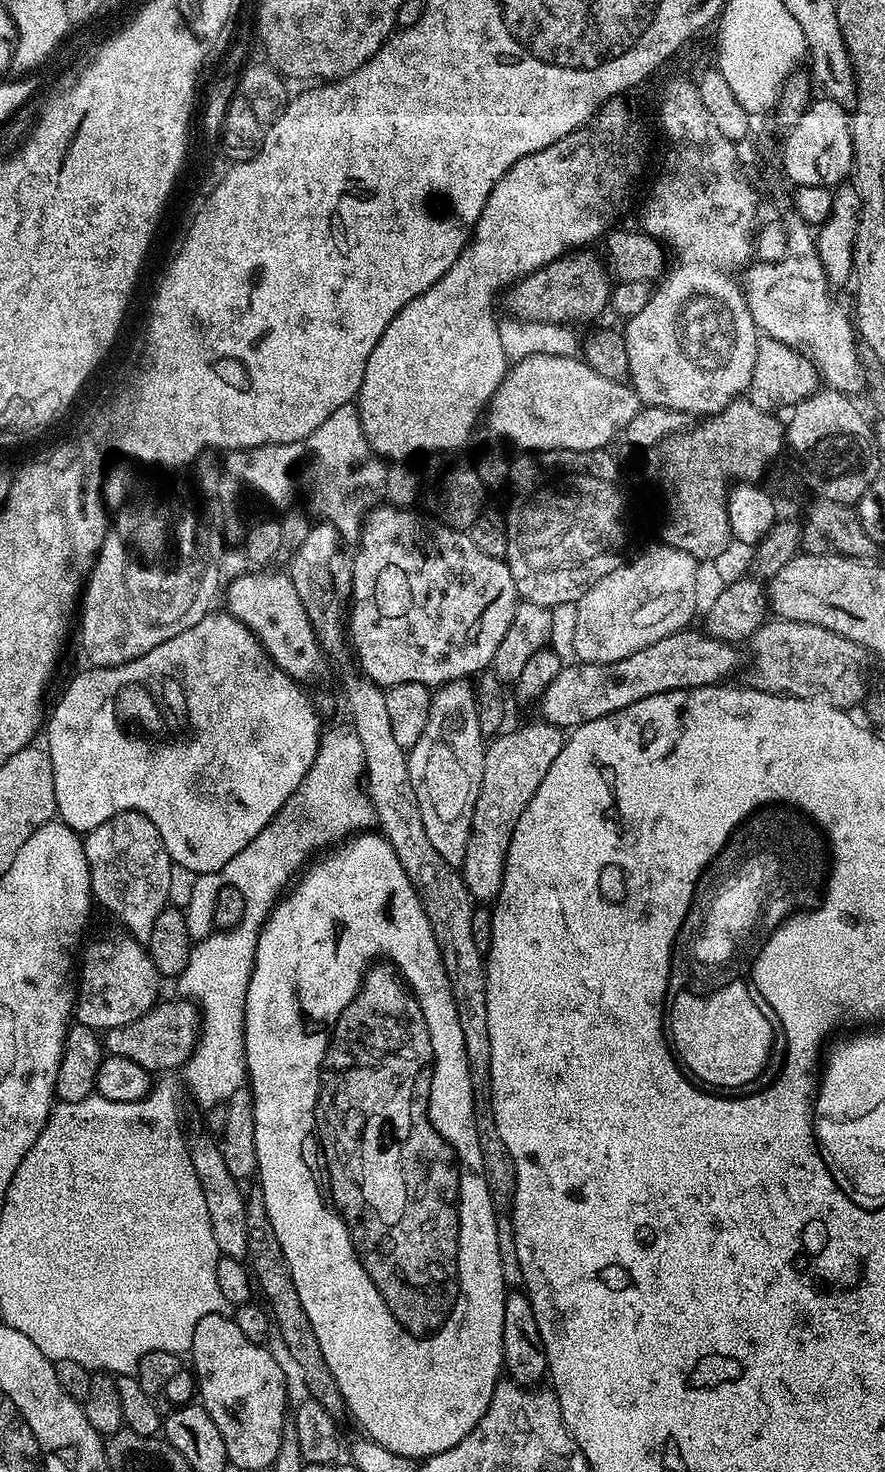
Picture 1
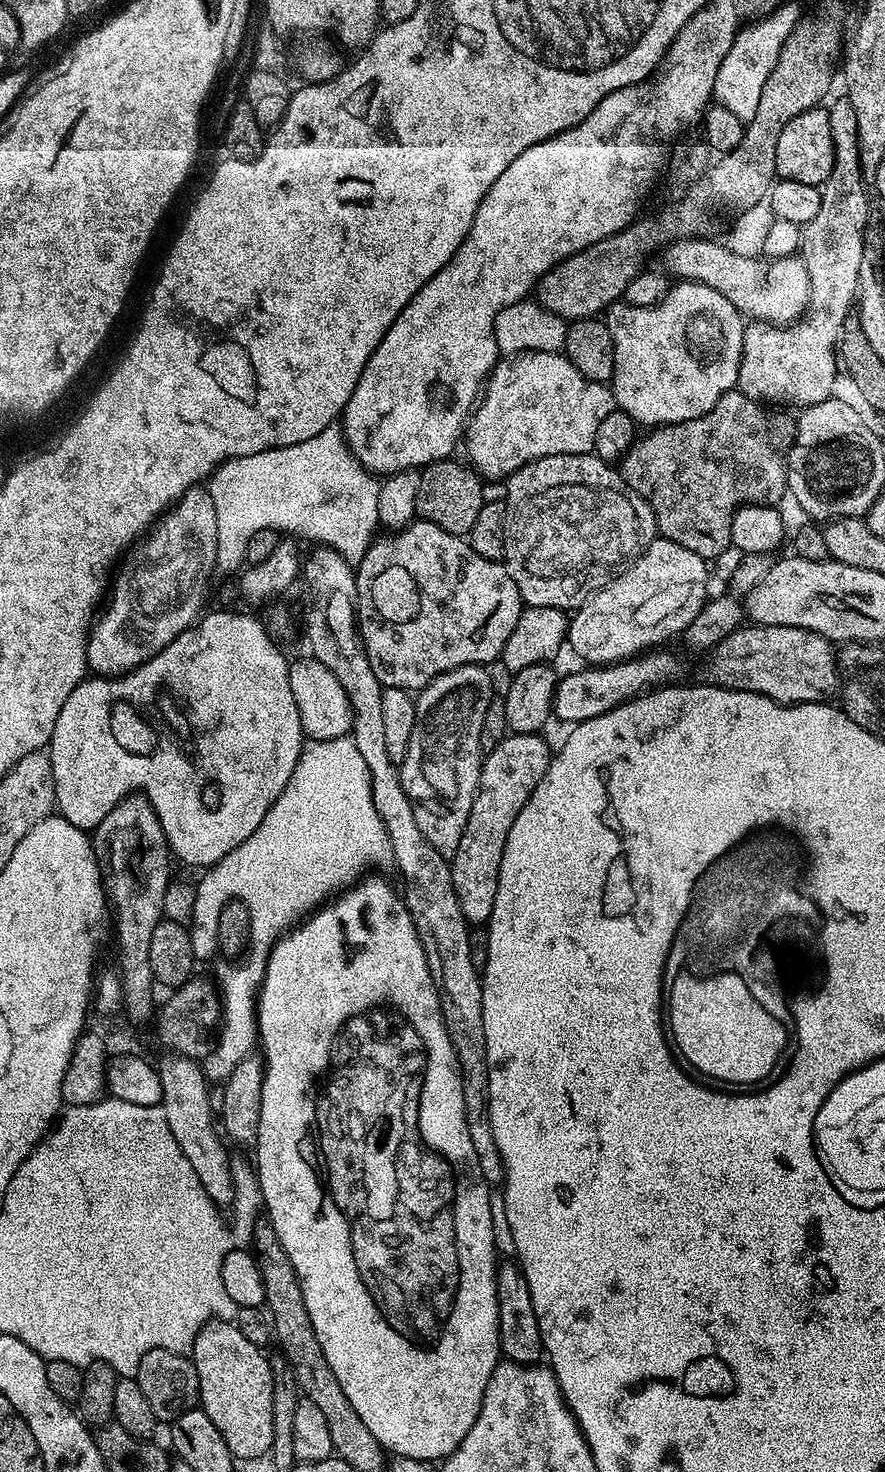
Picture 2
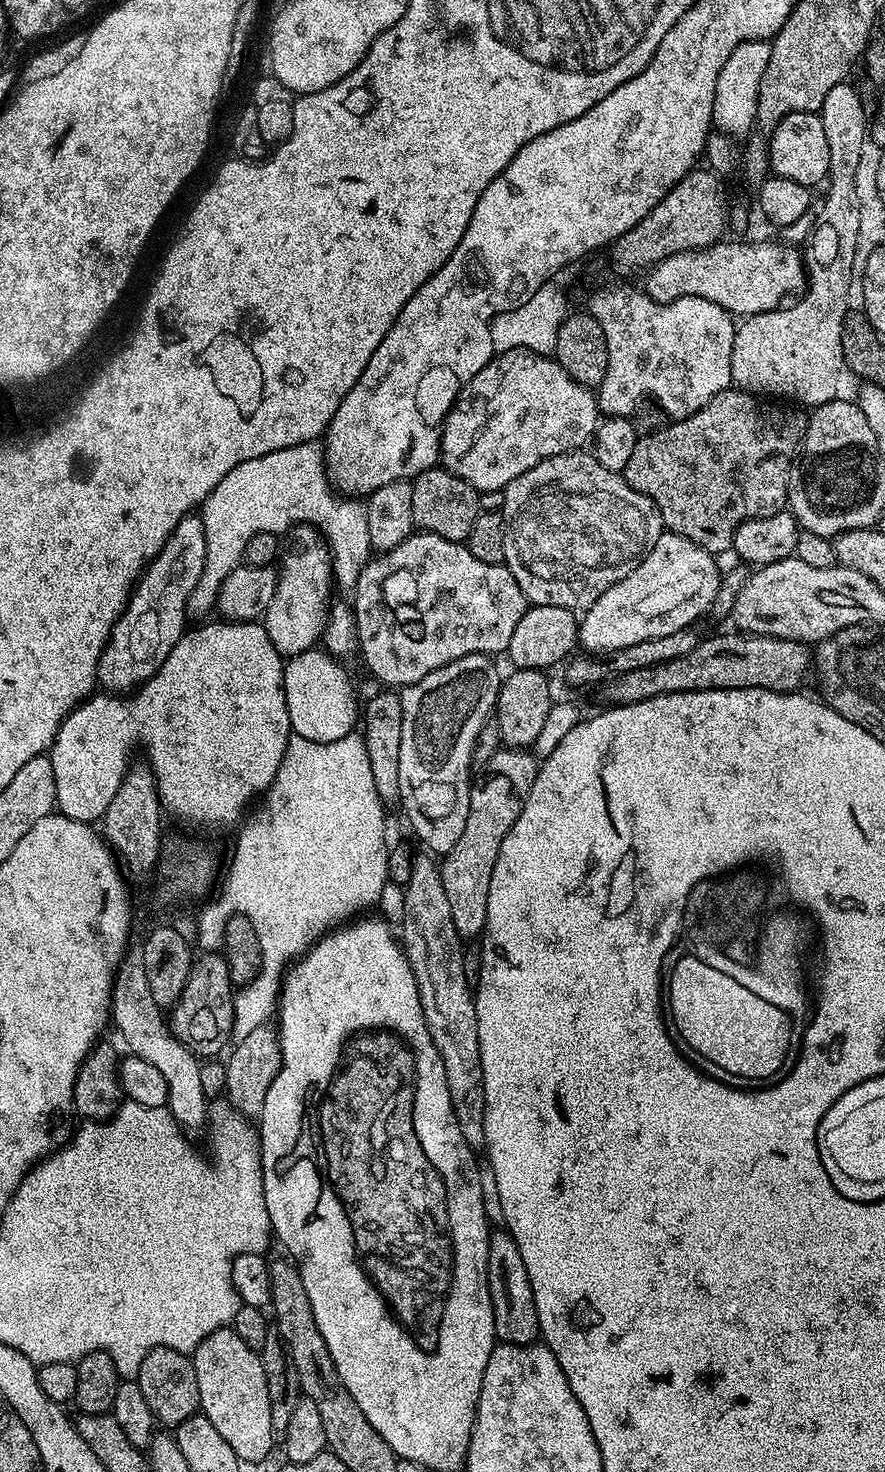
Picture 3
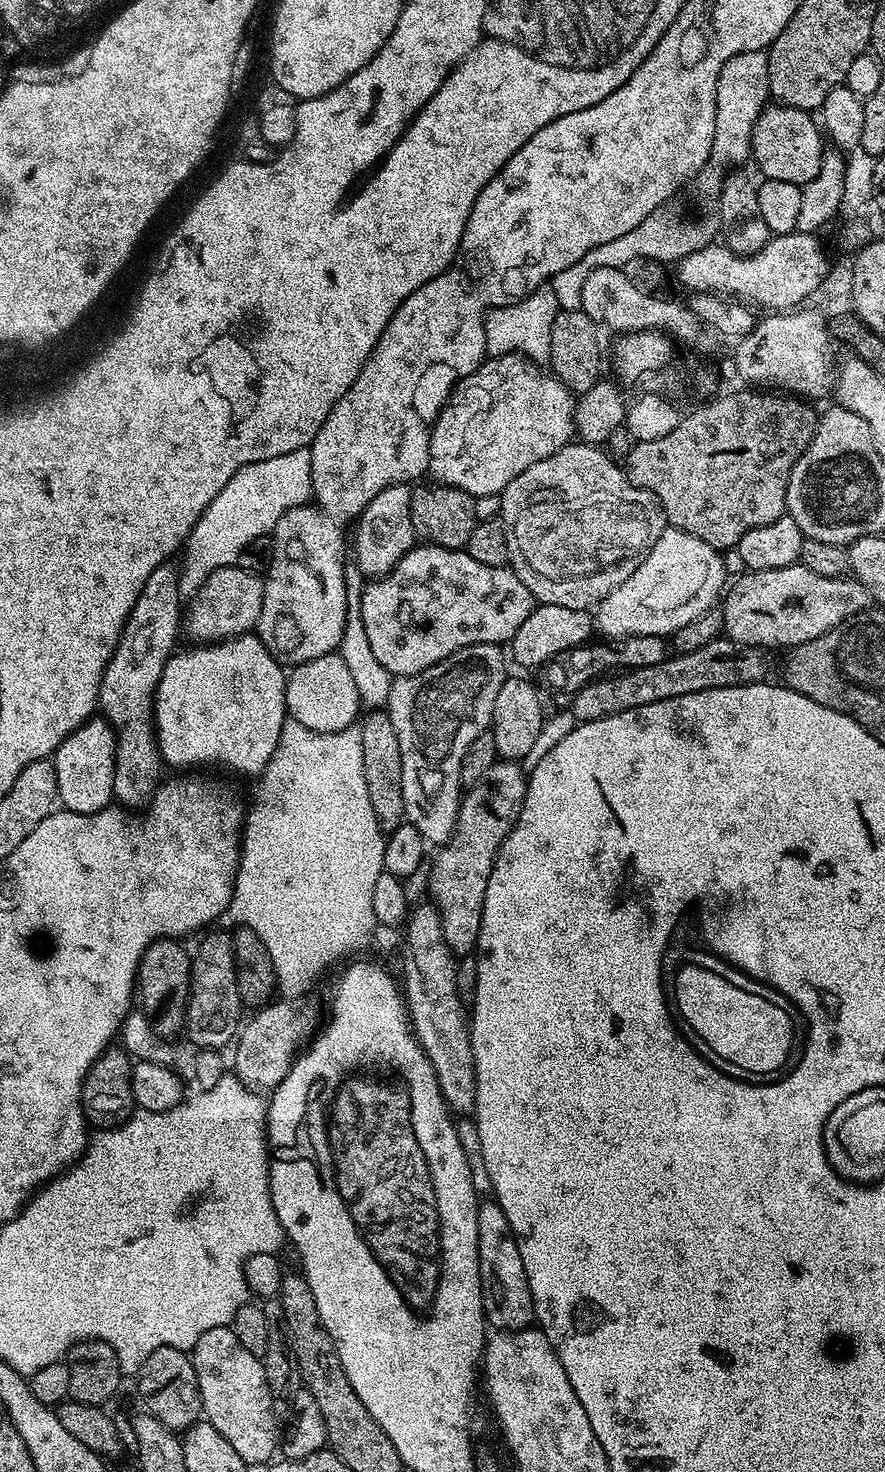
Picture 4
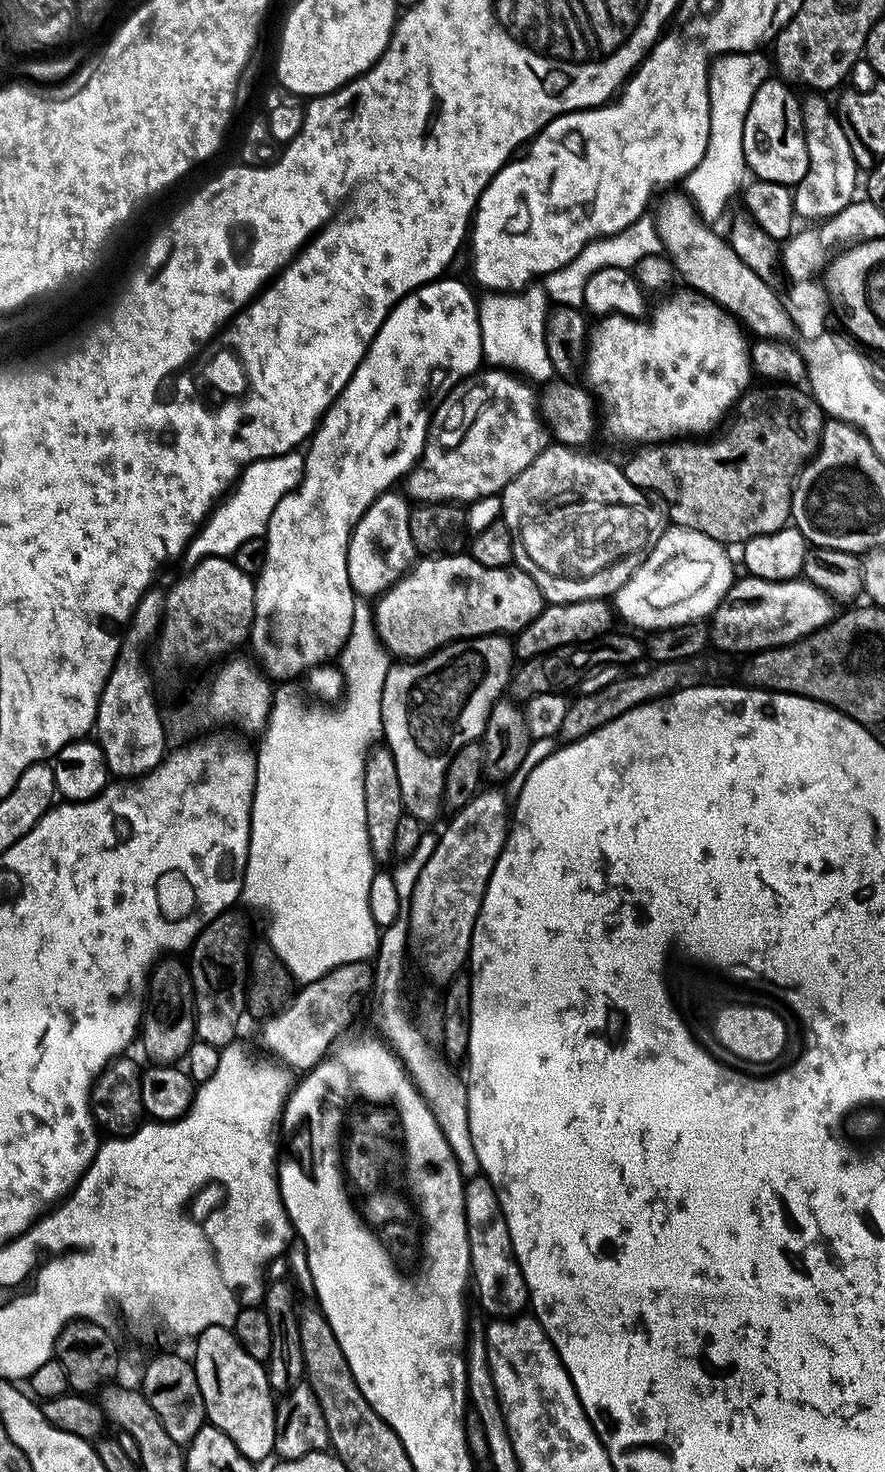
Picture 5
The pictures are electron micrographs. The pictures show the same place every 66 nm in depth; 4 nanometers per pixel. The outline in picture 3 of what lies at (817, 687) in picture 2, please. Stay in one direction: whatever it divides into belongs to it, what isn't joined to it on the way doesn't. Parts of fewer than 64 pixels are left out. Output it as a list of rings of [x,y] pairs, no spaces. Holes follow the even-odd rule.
[[[731,630],[725,636],[712,636],[701,639],[690,654],[682,654],[682,658],[674,658],[670,662],[662,662],[658,666],[650,666],[646,670],[630,670],[618,672],[608,677],[599,685],[598,692],[608,706],[617,704],[633,704],[646,702],[646,698],[658,698],[662,694],[678,694],[679,692],[701,692],[702,690],[734,690],[735,688],[761,688],[771,692],[795,692],[803,689],[804,679],[809,679],[810,669],[814,664],[814,656],[809,645],[799,644],[786,638],[770,638],[769,636],[749,636]]]

